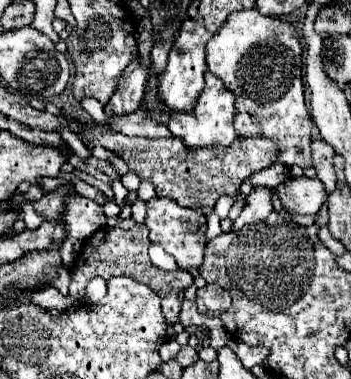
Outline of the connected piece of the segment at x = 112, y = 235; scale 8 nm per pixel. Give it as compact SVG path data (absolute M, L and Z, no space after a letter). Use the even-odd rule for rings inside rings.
M134 225L132 229L124 231L120 227L104 227L100 231L96 231L92 237L86 239L86 243L82 245L80 253L74 259L74 265L70 269L72 275L72 283L70 283L70 297L72 299L82 299L84 297L84 289L88 285L88 281L92 277L102 277L102 279L112 279L112 277L132 277L140 283L150 285L150 289L154 289L154 293L158 293L158 297L162 299L162 311L164 317L170 323L178 321L178 313L180 313L180 301L176 301L176 293L180 289L186 289L192 285L192 275L188 271L162 271L158 267L152 265L150 257L148 257L148 247L150 247L150 239L148 239L148 229L146 225Z

